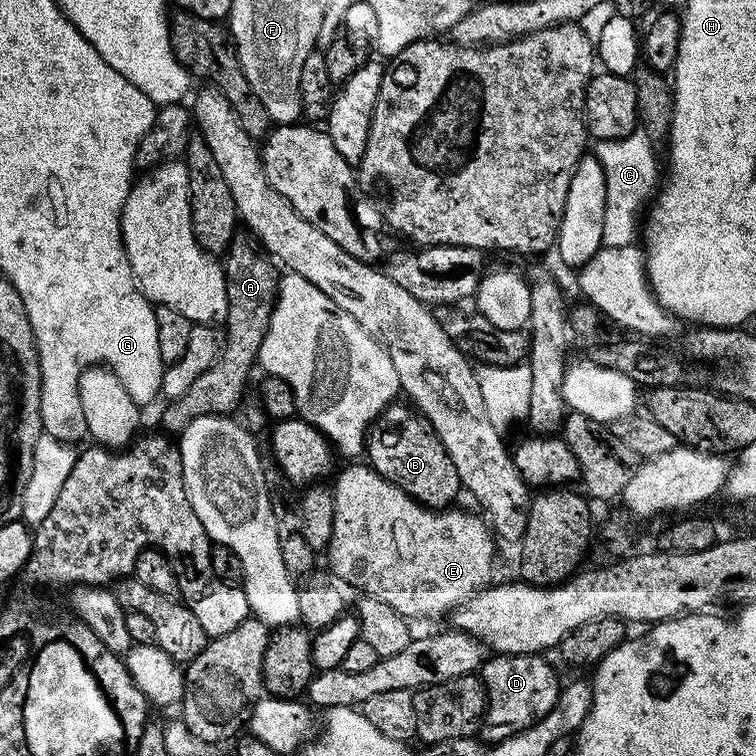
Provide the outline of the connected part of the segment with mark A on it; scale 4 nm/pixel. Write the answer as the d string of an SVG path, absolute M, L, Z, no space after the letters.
M243 234L232 238L232 247L223 261L226 278L226 314L222 321L222 347L216 361L194 379L186 394L173 399L164 412L163 431L168 434L180 434L190 422L202 415L227 416L235 413L245 399L244 387L248 384L248 375L252 367L257 367L262 350L262 342L266 338L266 330L270 326L272 307L276 304L278 287L277 265L271 259L260 260L260 256L248 245Z

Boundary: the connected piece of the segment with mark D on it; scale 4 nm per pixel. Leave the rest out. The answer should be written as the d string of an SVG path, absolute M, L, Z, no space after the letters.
M492 654L485 659L478 675L484 681L484 692L488 695L488 705L484 707L484 718L478 733L481 741L495 746L501 744L506 738L517 736L519 732L524 732L530 726L537 724L558 702L562 691L560 680L556 677L556 672L544 661L543 655L534 656L502 656Z

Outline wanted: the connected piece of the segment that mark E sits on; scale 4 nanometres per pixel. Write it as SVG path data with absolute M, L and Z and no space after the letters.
M360 462L349 463L352 464L349 468L344 468L337 474L336 488L333 487L331 489L332 497L334 498L334 530L330 534L326 557L328 556L328 564L332 567L333 574L337 576L333 577L335 577L341 585L347 586L347 584L349 584L350 587L357 588L357 593L378 598L378 602L386 602L386 606L398 610L398 614L402 614L416 621L432 620L435 616L447 617L452 609L459 608L460 605L468 601L473 594L482 588L489 587L489 585L493 583L492 563L496 560L497 541L494 539L489 525L485 523L479 515L476 517L472 512L459 512L456 506L449 507L447 510L425 508L423 504L407 496L405 492L394 486L390 481L382 479L367 463L356 463Z

